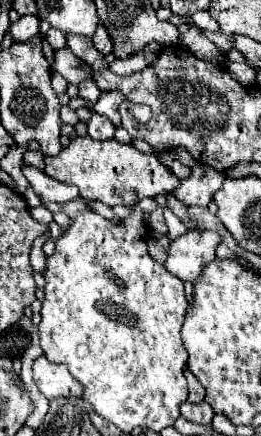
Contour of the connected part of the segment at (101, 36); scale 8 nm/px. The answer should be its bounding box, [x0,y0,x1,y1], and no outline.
[92,25,112,51]

